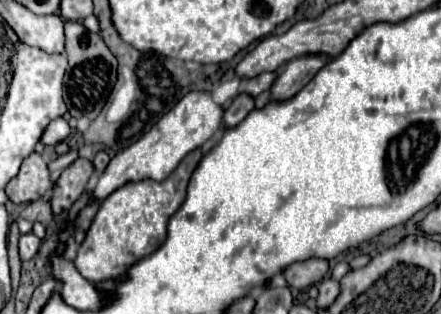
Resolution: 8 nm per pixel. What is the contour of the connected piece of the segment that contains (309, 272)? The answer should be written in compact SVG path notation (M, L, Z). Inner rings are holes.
M310 257L306 261L298 261L284 269L288 285L296 289L308 289L310 285L322 281L326 273L328 273L328 261L320 257Z

